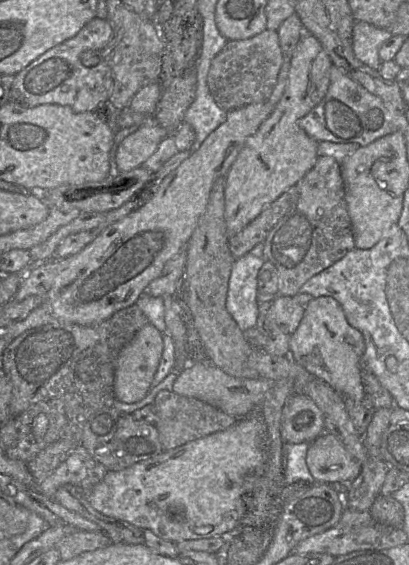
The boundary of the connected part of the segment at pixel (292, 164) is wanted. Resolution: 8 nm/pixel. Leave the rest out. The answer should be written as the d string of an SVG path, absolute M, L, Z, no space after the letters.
M304 32L291 57L288 83L280 101L258 130L246 140L226 175L224 219L228 238L240 232L281 194L295 186L315 165L319 157L319 142L305 133L300 127L300 120L325 97L332 65L320 42L312 34Z

